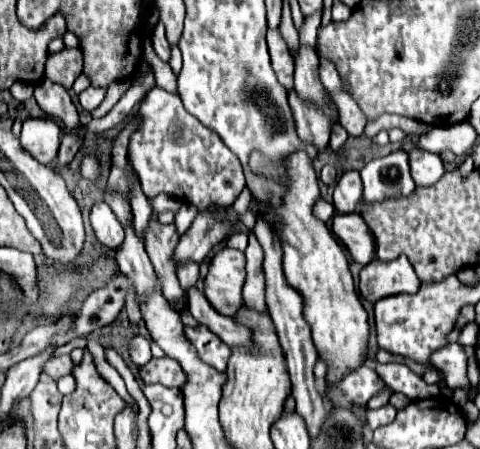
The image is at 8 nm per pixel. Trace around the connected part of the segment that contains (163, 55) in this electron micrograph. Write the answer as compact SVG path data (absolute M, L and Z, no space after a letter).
M162 21L152 27L150 39L152 39L152 47L154 47L156 55L158 55L162 61L168 61L168 59L170 59L170 45L168 45L168 41L166 41L164 23L162 23Z

